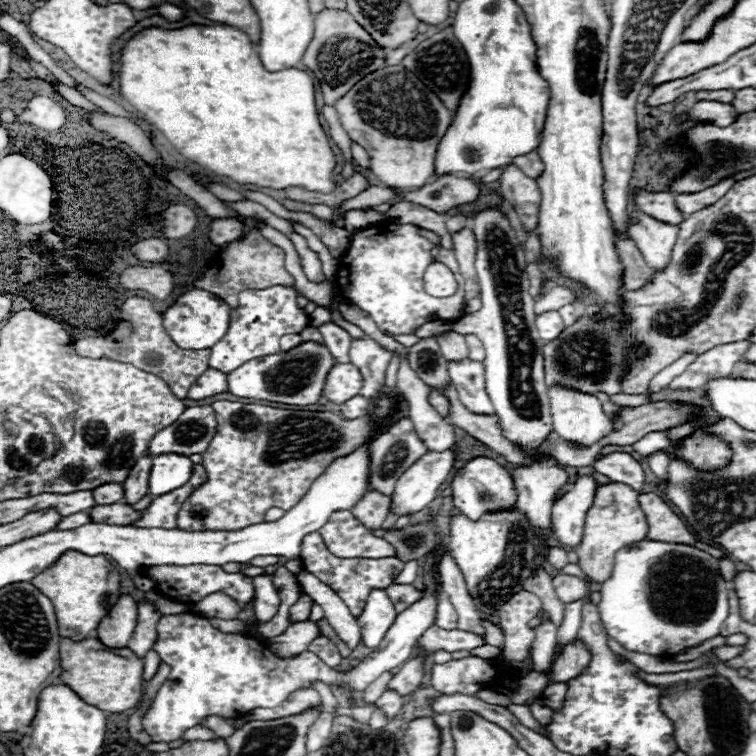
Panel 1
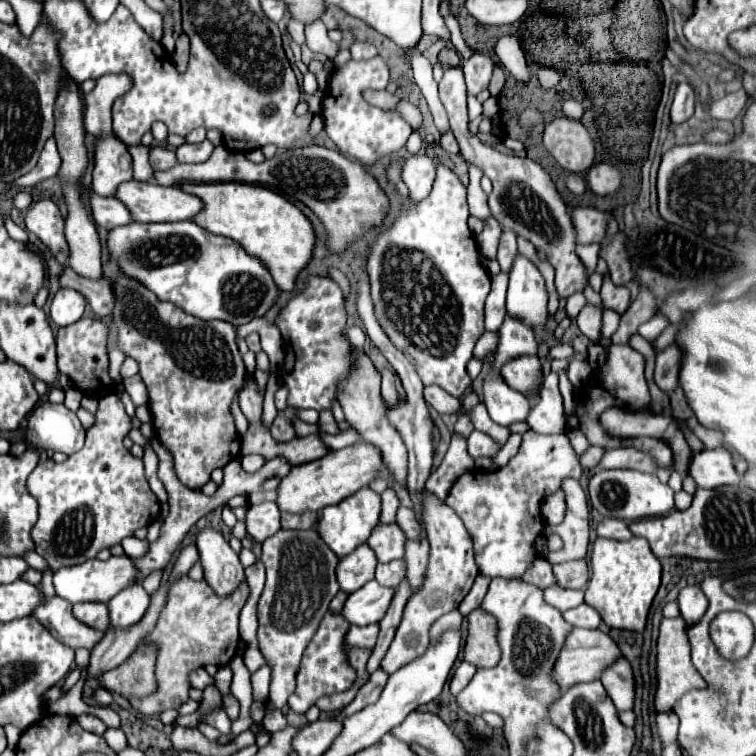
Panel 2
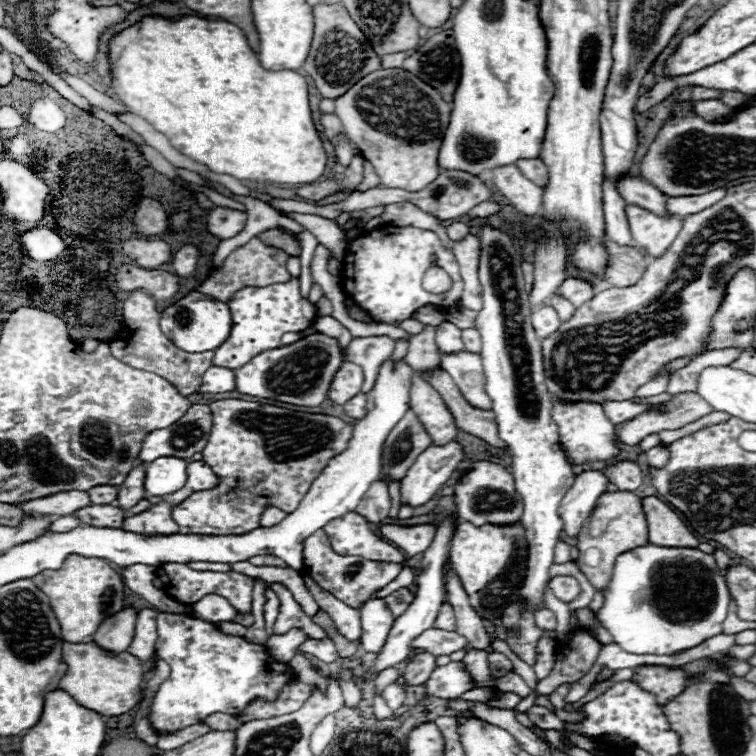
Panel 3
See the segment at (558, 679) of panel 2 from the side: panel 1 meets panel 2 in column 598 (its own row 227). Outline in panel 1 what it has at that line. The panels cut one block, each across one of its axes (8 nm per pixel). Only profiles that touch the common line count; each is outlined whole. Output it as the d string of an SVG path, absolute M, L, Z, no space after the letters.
M636 210L632 214L632 226L628 234L636 242L650 268L664 270L664 266L668 266L678 238L678 226L658 222L656 218Z

